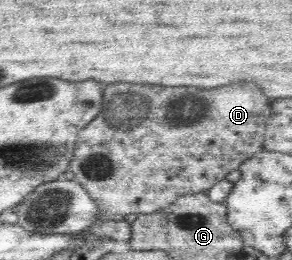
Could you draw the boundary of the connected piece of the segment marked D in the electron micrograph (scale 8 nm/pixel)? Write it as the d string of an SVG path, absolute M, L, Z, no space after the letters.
M248 81L232 83L218 89L196 89L196 87L162 87L162 85L136 85L136 83L116 83L103 87L104 106L102 112L76 137L76 150L70 163L69 170L74 173L74 180L78 182L89 196L96 202L99 209L100 222L109 220L112 215L128 215L152 213L169 206L177 197L205 192L215 183L226 180L226 175L250 160L258 151L262 151L265 135L265 113L269 99L264 99L260 87Z

